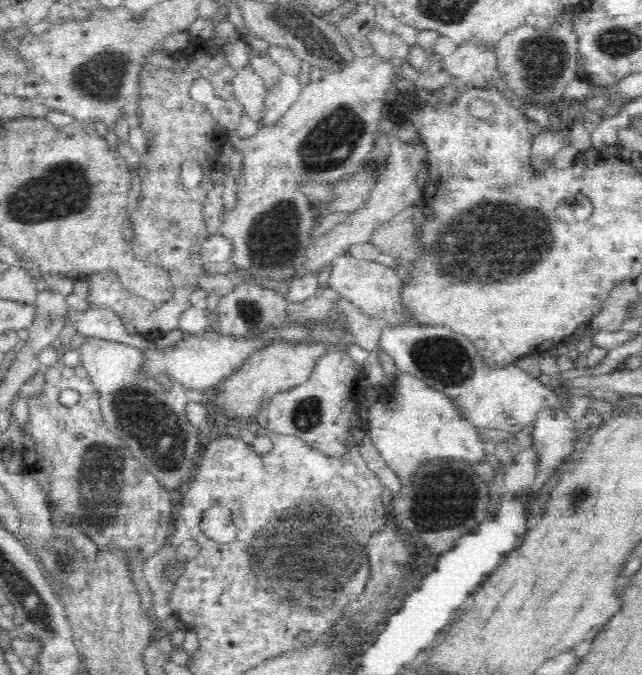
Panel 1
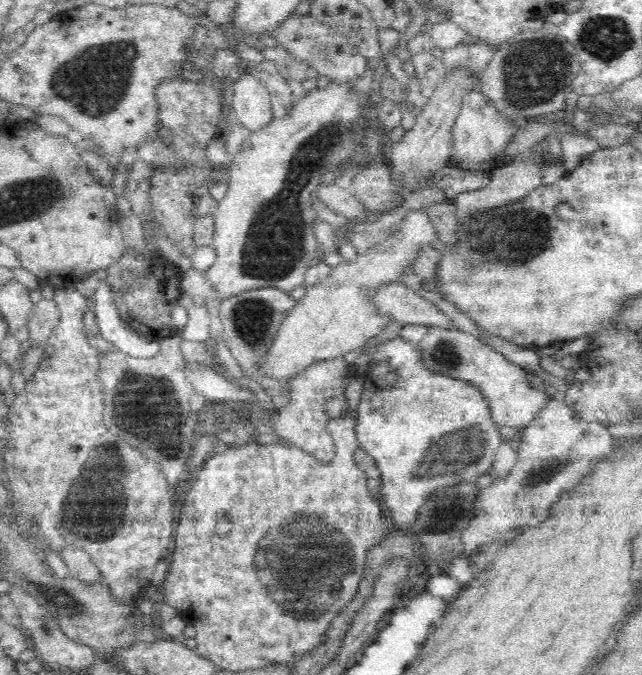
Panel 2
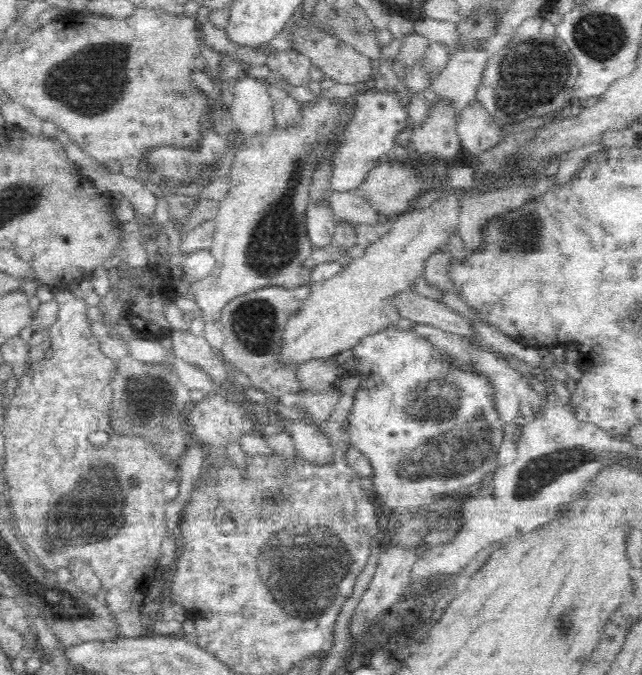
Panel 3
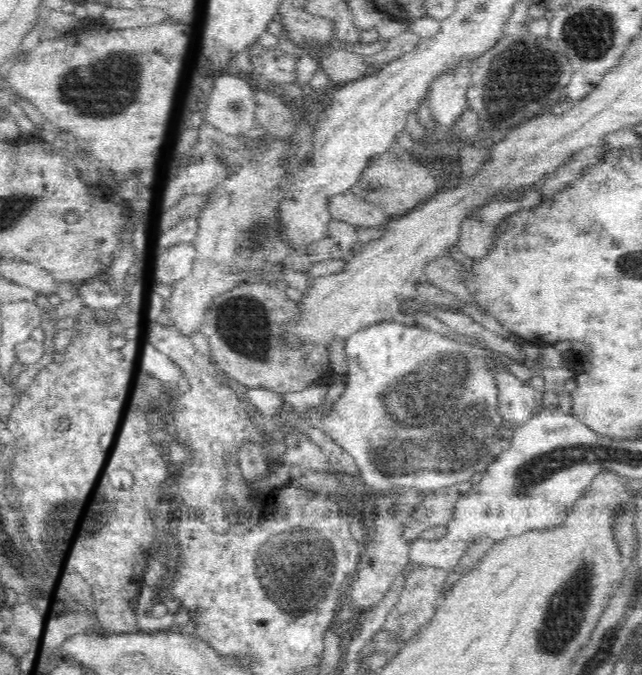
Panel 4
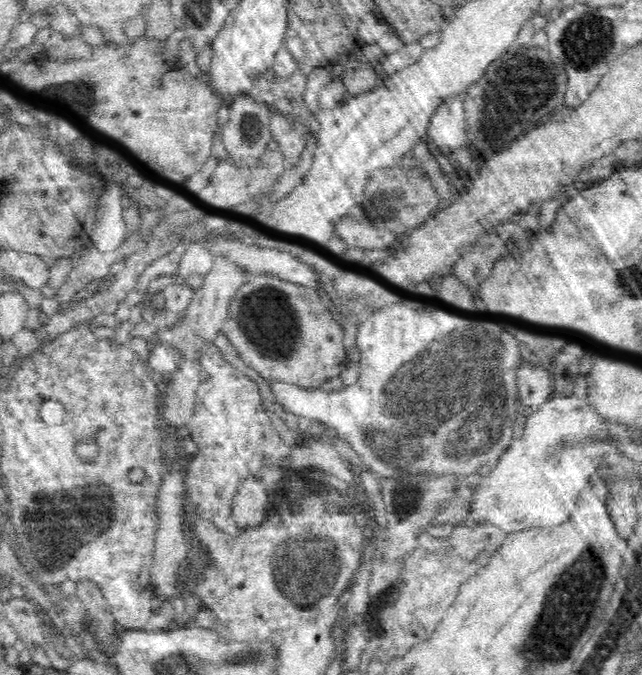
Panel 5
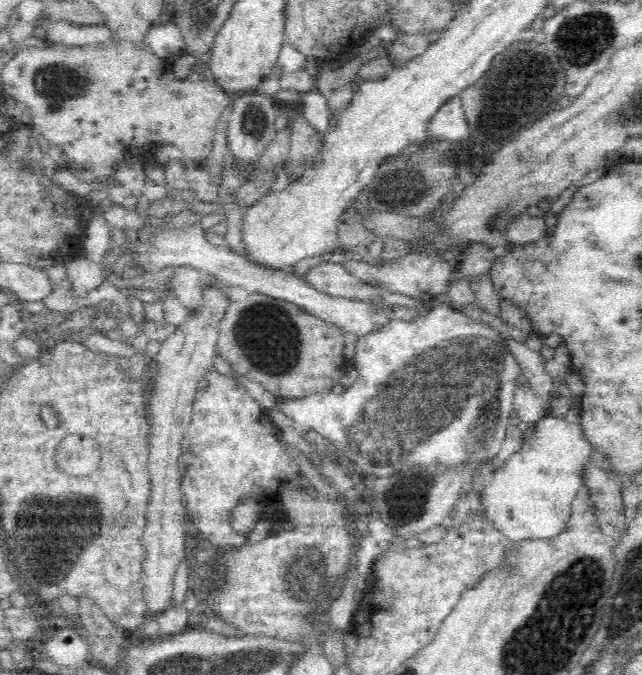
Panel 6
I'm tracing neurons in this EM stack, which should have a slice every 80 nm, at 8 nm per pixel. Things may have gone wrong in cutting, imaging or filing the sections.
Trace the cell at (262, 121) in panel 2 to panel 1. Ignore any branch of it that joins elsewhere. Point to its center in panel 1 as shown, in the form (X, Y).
(248, 89)

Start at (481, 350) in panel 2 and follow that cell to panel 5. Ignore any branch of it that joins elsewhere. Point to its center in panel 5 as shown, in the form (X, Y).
(536, 388)

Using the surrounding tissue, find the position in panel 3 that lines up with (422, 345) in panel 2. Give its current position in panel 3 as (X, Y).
(422, 345)

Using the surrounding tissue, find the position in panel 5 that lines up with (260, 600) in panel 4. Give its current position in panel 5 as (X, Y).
(270, 597)

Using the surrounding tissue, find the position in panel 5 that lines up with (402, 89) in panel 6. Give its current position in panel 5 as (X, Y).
(397, 101)

